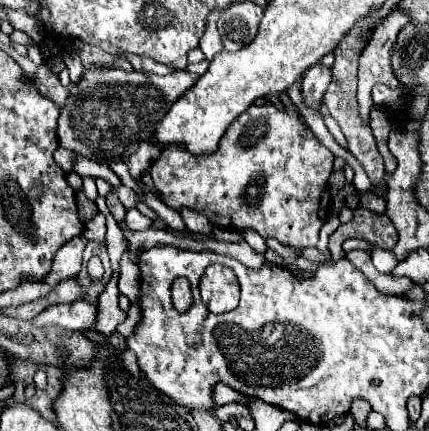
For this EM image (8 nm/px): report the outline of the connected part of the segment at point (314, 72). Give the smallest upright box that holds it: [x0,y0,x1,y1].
[303,63,331,109]

